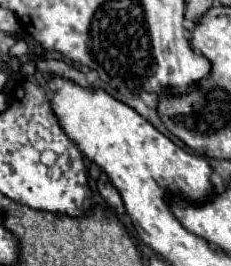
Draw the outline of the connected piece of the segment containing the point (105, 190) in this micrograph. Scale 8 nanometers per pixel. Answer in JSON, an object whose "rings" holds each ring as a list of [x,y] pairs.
{"rings":[[[98,181],[98,193],[102,195],[102,199],[118,213],[122,215],[124,213],[124,203],[122,203],[122,197],[118,193],[118,189],[110,183],[110,181]]]}

